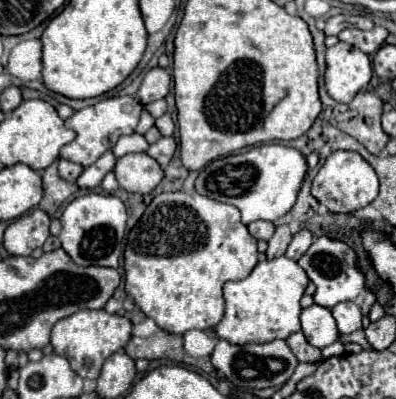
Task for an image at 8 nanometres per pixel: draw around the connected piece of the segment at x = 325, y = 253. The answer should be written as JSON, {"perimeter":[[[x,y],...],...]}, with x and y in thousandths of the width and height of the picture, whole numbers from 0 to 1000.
{"perimeter":[[[808,591],[793,602],[793,612],[773,627],[773,637],[753,652],[753,662],[768,672],[778,697],[798,712],[793,757],[823,772],[843,772],[854,757],[894,752],[924,712],[924,697],[914,677],[904,672],[904,642],[899,632],[864,602],[843,602],[828,591]]]}

